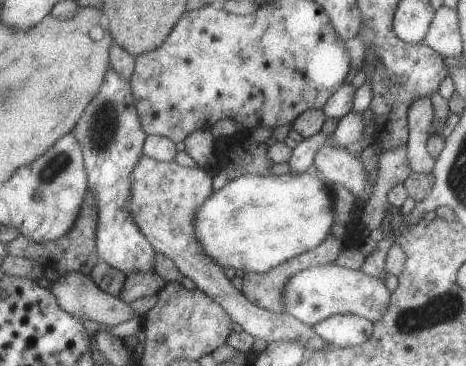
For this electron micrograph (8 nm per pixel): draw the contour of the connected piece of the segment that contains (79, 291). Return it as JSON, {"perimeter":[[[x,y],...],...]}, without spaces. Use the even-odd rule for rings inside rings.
{"perimeter":[[[79,271],[60,275],[51,284],[49,290],[57,297],[60,307],[83,323],[91,320],[91,322],[96,322],[98,325],[101,324],[101,326],[109,328],[125,322],[135,315],[126,302],[123,302],[119,297],[114,297],[112,294],[105,292],[93,280],[92,275],[85,274],[84,272]]]}

